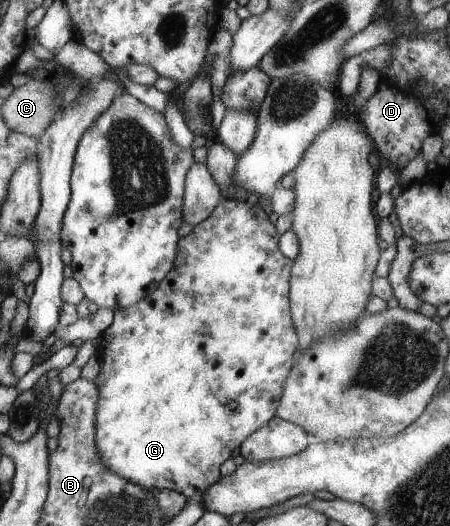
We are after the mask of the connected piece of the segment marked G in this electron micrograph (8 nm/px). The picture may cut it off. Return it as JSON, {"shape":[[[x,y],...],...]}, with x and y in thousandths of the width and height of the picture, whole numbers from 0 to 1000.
{"shape":[[[491,376],[456,418],[440,422],[413,449],[398,452],[384,506],[356,532],[349,548],[322,567],[249,595],[247,616],[229,629],[213,663],[222,702],[207,719],[207,730],[218,741],[209,776],[209,838],[227,884],[253,897],[253,903],[264,903],[267,911],[336,935],[371,930],[400,935],[413,947],[447,947],[456,930],[489,907],[487,884],[513,867],[518,852],[527,852],[547,829],[609,791],[631,722],[649,698],[649,673],[662,643],[649,620],[640,576],[649,494],[620,479],[622,445],[611,439],[593,409],[591,394],[562,382]]]}

